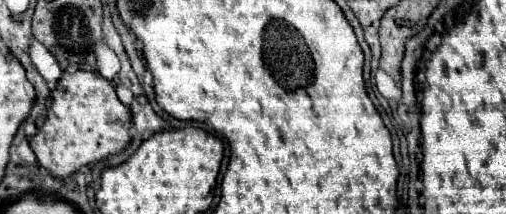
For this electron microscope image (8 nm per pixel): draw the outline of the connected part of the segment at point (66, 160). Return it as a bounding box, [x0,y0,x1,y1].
[29,71,131,179]

